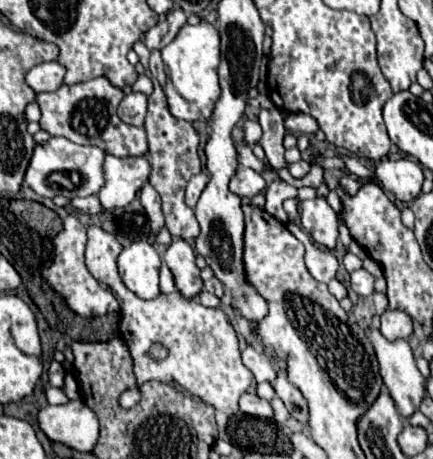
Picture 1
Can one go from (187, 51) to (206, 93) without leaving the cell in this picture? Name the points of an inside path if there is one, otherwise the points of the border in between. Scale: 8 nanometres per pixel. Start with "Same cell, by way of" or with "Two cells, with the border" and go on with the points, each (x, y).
Same cell, by way of (194, 91)

